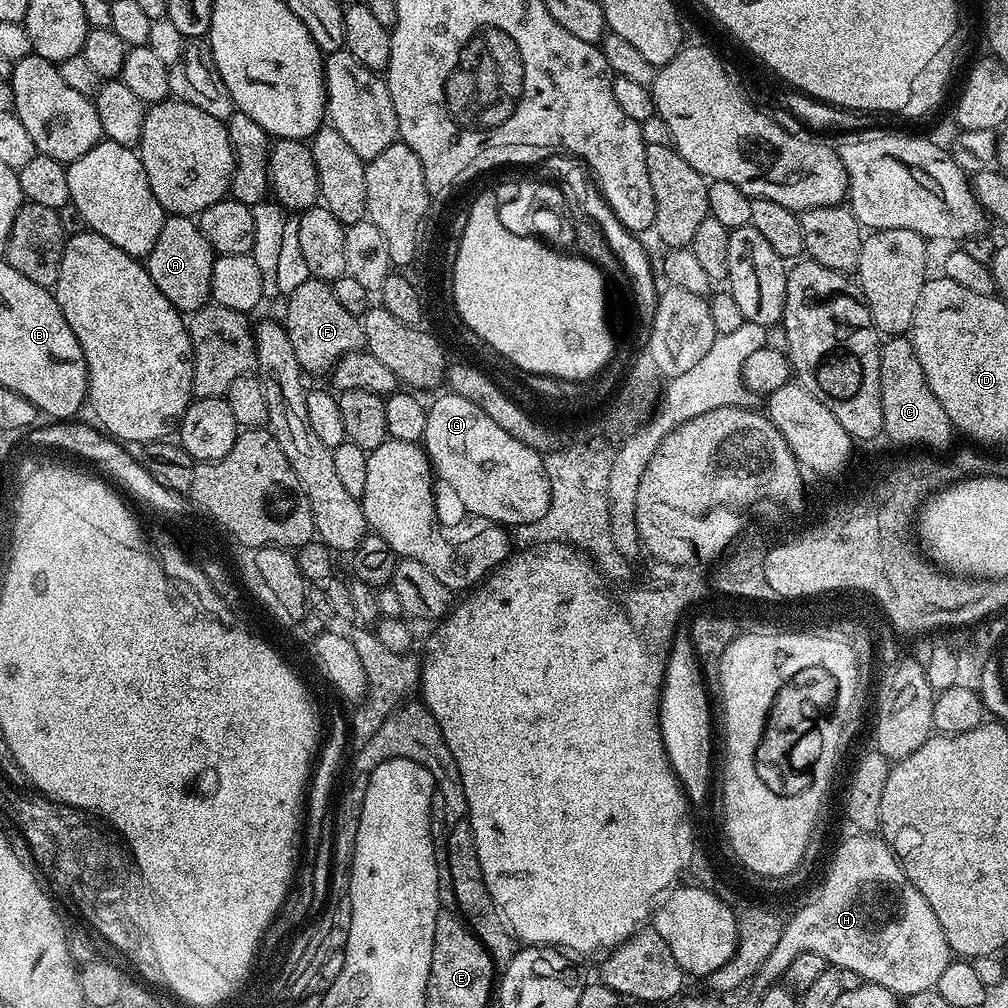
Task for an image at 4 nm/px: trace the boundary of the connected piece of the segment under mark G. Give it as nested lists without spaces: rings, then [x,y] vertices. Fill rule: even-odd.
[[[443,394],[433,404],[427,405],[426,434],[422,447],[428,454],[433,473],[440,476],[452,487],[460,504],[472,516],[481,516],[481,521],[501,526],[515,526],[522,523],[537,522],[546,514],[550,504],[550,482],[544,469],[544,457],[539,451],[514,438],[514,434],[506,434],[486,410],[474,406],[474,402],[466,402],[466,398]]]

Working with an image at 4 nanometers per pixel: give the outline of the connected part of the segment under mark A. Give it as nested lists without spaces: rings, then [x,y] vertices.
[[[165,215],[162,231],[158,234],[158,242],[154,242],[154,250],[146,257],[146,267],[150,278],[154,278],[154,286],[166,294],[166,298],[182,314],[191,314],[209,303],[212,295],[212,267],[217,255],[210,242],[206,242],[206,234],[202,234],[199,223],[191,216]]]

